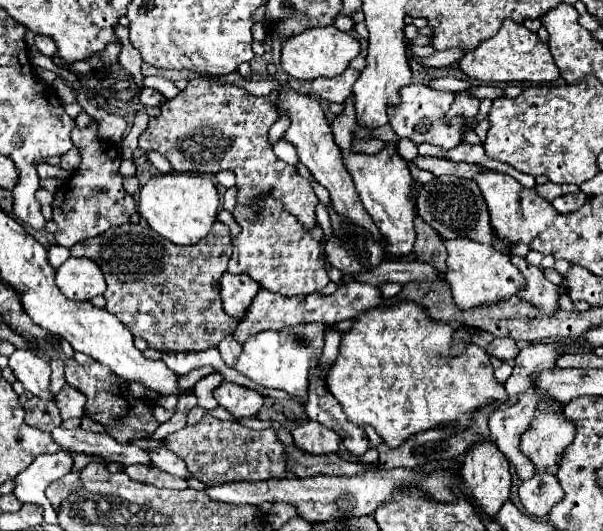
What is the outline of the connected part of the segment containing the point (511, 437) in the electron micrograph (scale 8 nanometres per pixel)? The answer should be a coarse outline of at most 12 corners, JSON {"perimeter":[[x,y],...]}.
{"perimeter":[[521,394],[515,406],[489,418],[491,434],[515,466],[521,482],[533,464],[521,456],[521,434],[537,406],[537,394]]}

